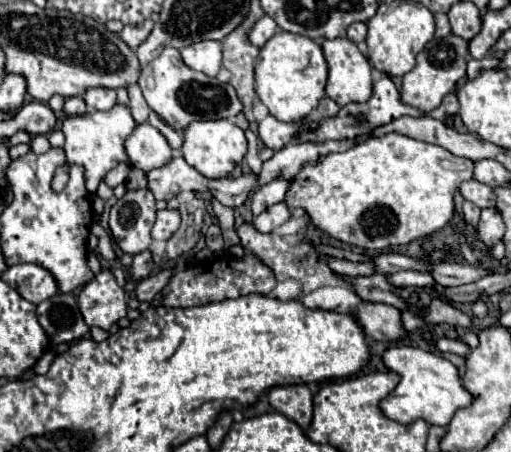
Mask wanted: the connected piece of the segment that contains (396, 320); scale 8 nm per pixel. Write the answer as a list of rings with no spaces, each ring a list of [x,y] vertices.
[[[361,301],[351,313],[369,339],[391,343],[405,335],[401,325],[401,311],[391,305]]]

